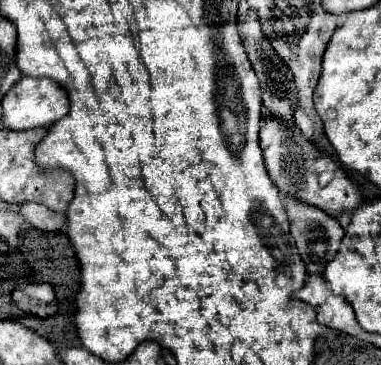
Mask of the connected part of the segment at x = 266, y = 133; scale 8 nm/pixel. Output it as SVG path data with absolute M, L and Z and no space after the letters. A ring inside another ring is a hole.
M264 118L260 130L260 146L264 152L268 174L284 196L294 196L334 216L340 216L344 210L354 210L362 204L362 194L358 186L344 174L338 162L326 152L308 146L298 128L290 130L274 118Z

